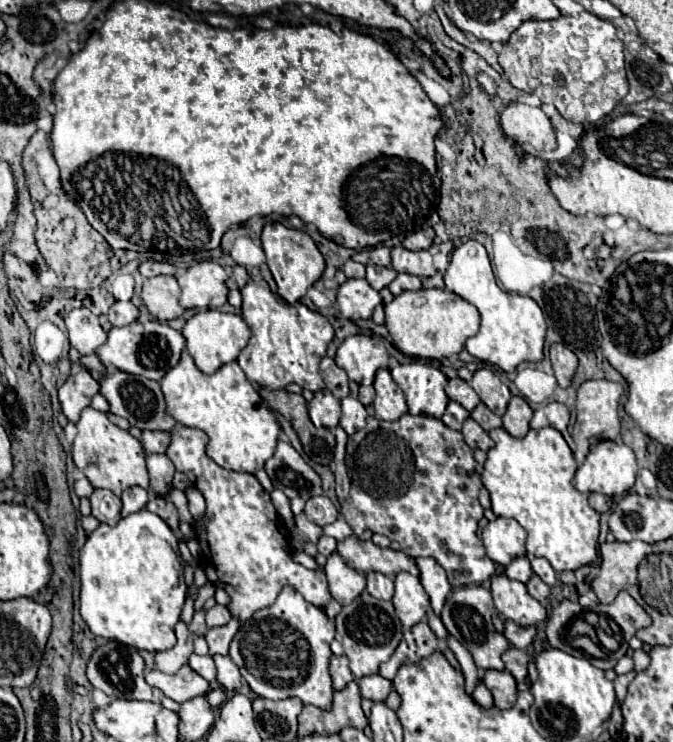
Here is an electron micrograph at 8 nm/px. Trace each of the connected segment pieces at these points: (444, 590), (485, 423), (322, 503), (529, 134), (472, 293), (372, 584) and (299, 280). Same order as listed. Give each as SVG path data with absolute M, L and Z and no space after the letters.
M418 557L416 559L416 565L420 569L420 583L424 585L426 593L430 595L430 601L432 601L432 609L436 615L440 615L440 609L444 607L446 599L448 599L448 593L450 593L450 583L446 579L446 573L444 569L438 565L436 559L432 557Z
M480 403L480 405L470 413L470 417L472 417L484 431L492 431L492 429L496 429L496 427L502 425L500 417L498 417L496 413L492 413L484 403Z
M326 495L308 499L304 513L312 523L316 523L320 527L324 527L328 523L334 523L338 519L338 509L334 507L334 503Z
M510 103L500 115L500 125L504 135L516 145L528 143L536 151L556 149L556 135L552 123L540 107Z
M470 239L470 241L466 241L466 243L462 243L460 247L454 249L450 267L444 273L444 283L446 283L446 289L450 293L456 293L458 297L472 303L482 317L478 335L470 337L466 341L466 351L470 355L474 355L480 361L498 365L504 371L514 371L524 361L542 361L542 357L544 357L544 337L546 337L546 321L544 321L542 309L538 307L538 303L534 299L506 293L496 285L496 279L494 279L494 273L492 273L492 267L490 267L490 259L488 259L488 253L486 253L482 243Z
M368 573L366 575L366 591L376 597L376 599L384 599L390 601L394 595L394 581L382 573Z
M268 221L264 225L264 229L262 229L262 249L266 253L266 263L272 271L272 277L278 285L278 295L284 301L288 301L290 305L300 301L306 295L308 287L314 285L324 271L322 253L318 251L318 247L310 239L310 235L306 235L304 231L298 231L298 229L284 227L282 223Z

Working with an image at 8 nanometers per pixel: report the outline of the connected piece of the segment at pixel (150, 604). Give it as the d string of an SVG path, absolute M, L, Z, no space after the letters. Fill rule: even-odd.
M148 509L124 517L118 525L100 525L92 531L80 549L80 615L98 637L106 637L124 643L134 649L144 649L150 653L166 651L176 645L174 625L180 621L186 583L182 577L184 563L178 553L178 539L172 529Z

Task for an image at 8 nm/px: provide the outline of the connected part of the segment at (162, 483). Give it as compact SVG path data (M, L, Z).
M154 453L146 457L146 465L148 465L148 473L150 473L150 489L154 495L168 495L170 491L170 481L174 475L174 465L170 463L170 459L164 453Z

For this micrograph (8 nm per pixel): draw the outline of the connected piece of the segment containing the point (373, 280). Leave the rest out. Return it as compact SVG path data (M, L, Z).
M368 265L366 267L366 281L376 289L384 289L388 287L396 277L396 271L390 267L378 267L378 265Z

